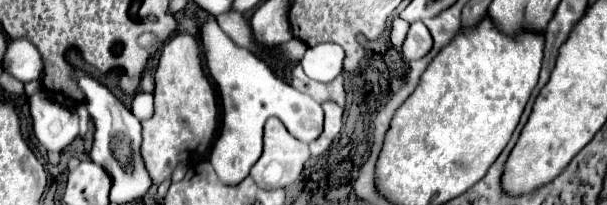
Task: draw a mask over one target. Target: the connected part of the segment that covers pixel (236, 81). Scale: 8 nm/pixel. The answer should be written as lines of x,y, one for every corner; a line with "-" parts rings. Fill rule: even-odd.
207,21
201,27
201,41
205,45
205,57
207,57
207,69
213,82
221,93
221,105
223,105
223,127
221,133
211,149
211,165
217,173
217,177
225,185
237,185
241,183
251,167
257,163
263,150
263,130
267,117
277,117
283,121
285,127
289,127
289,133
297,137
299,141
311,143
321,135
323,127
323,109
317,101
313,101
309,95
299,93
289,83
285,83
281,77
277,77
271,67
255,57
251,51
238,47
221,31
217,21

